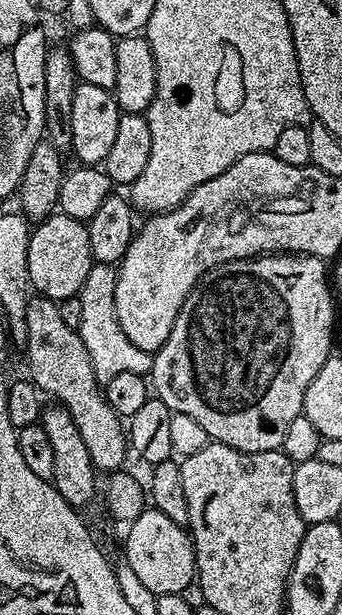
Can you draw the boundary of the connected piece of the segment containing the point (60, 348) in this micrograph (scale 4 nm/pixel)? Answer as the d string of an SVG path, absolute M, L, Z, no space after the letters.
M42 297L28 298L25 333L26 374L31 382L44 396L52 395L55 398L52 400L69 413L73 425L77 425L77 433L81 433L81 438L85 441L85 449L89 449L89 457L96 472L112 473L120 470L127 455L129 456L129 440L124 420L113 413L113 409L109 409L107 399L103 396L103 388L95 379L93 361L89 361L89 349L85 349L85 341L81 341L78 330L61 321L59 303Z

